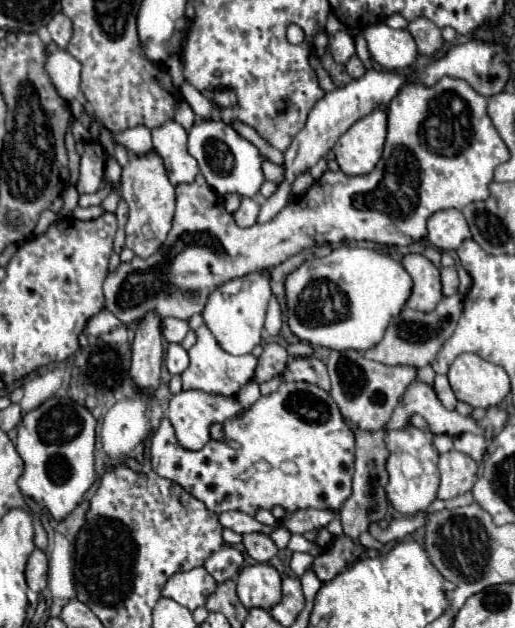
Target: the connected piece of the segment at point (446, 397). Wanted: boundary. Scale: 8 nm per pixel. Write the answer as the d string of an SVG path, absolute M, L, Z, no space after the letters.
M437 374L437 376L435 376L435 384L433 384L433 388L435 388L435 392L437 392L441 404L445 404L445 408L449 410L455 410L457 406L457 398L455 398L451 386L449 386L447 376Z

